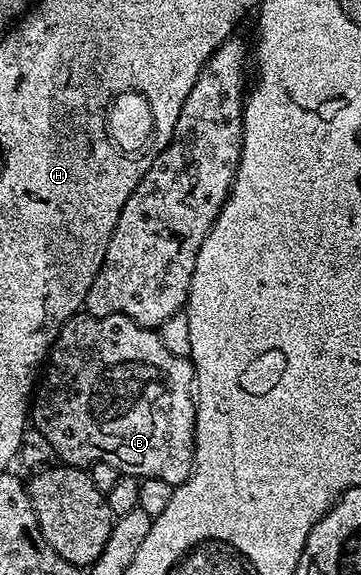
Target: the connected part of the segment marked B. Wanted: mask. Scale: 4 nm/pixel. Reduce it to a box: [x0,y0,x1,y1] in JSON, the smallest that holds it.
[31,312,197,485]

